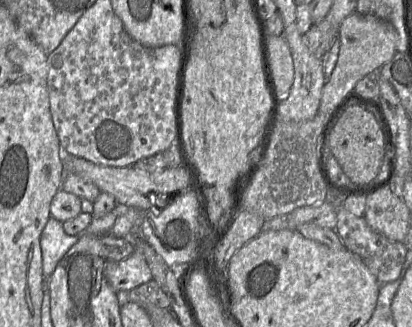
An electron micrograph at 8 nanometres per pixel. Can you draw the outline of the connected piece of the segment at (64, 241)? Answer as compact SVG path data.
M51 216L40 236L44 281L50 278L58 262L79 240L77 235L66 234L62 223Z

